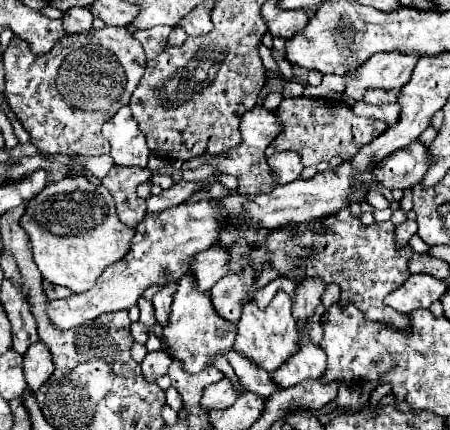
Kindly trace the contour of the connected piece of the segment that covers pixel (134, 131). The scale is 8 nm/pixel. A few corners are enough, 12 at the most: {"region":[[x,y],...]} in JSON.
{"region":[[127,105],[103,135],[117,167],[147,167],[151,152]]}

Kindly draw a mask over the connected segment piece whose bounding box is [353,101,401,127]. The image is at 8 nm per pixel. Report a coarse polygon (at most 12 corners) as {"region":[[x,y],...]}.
{"region":[[357,101],[353,111],[381,119],[391,127],[401,113],[399,103],[367,105]]}

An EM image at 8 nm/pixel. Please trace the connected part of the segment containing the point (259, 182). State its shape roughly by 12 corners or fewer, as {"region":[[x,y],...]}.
{"region":[[263,105],[241,117],[243,143],[209,163],[239,179],[237,193],[271,191],[265,149],[281,133],[281,121]]}

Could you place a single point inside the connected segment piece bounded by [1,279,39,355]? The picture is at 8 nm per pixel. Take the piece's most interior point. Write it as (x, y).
(23, 327)

